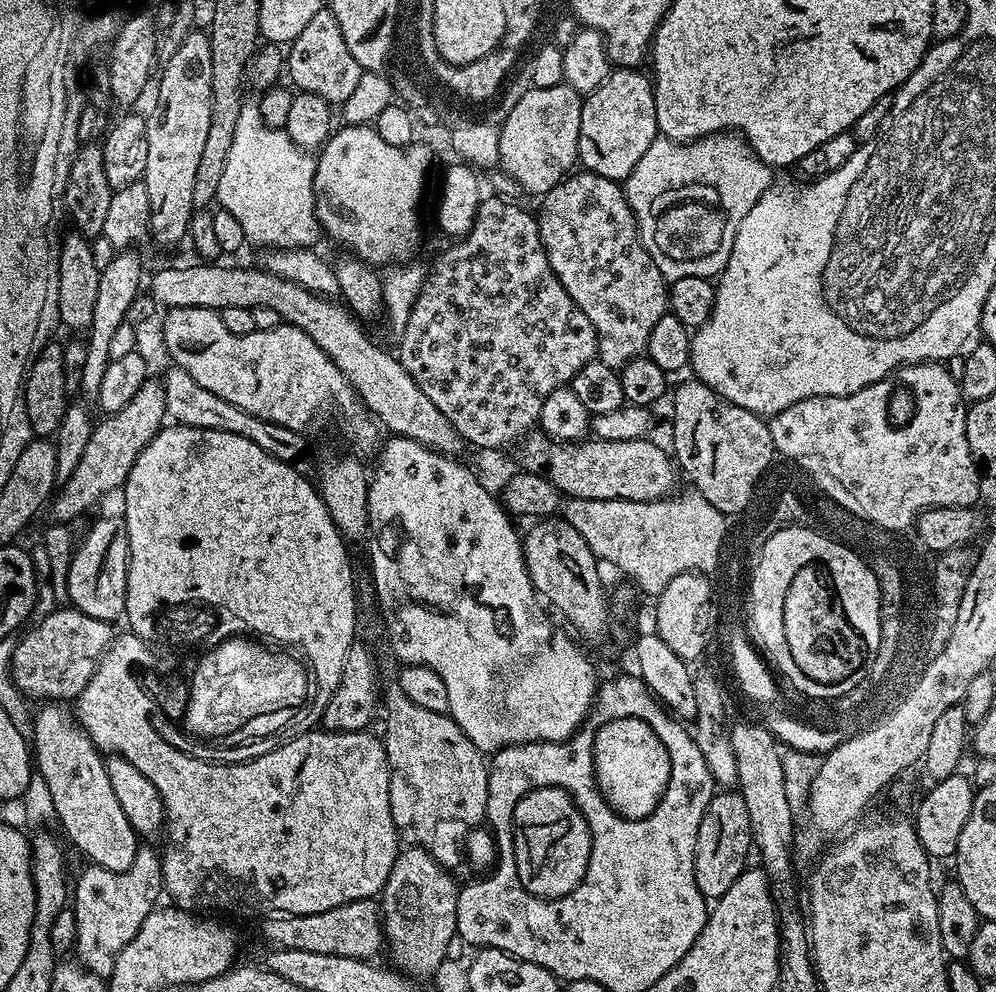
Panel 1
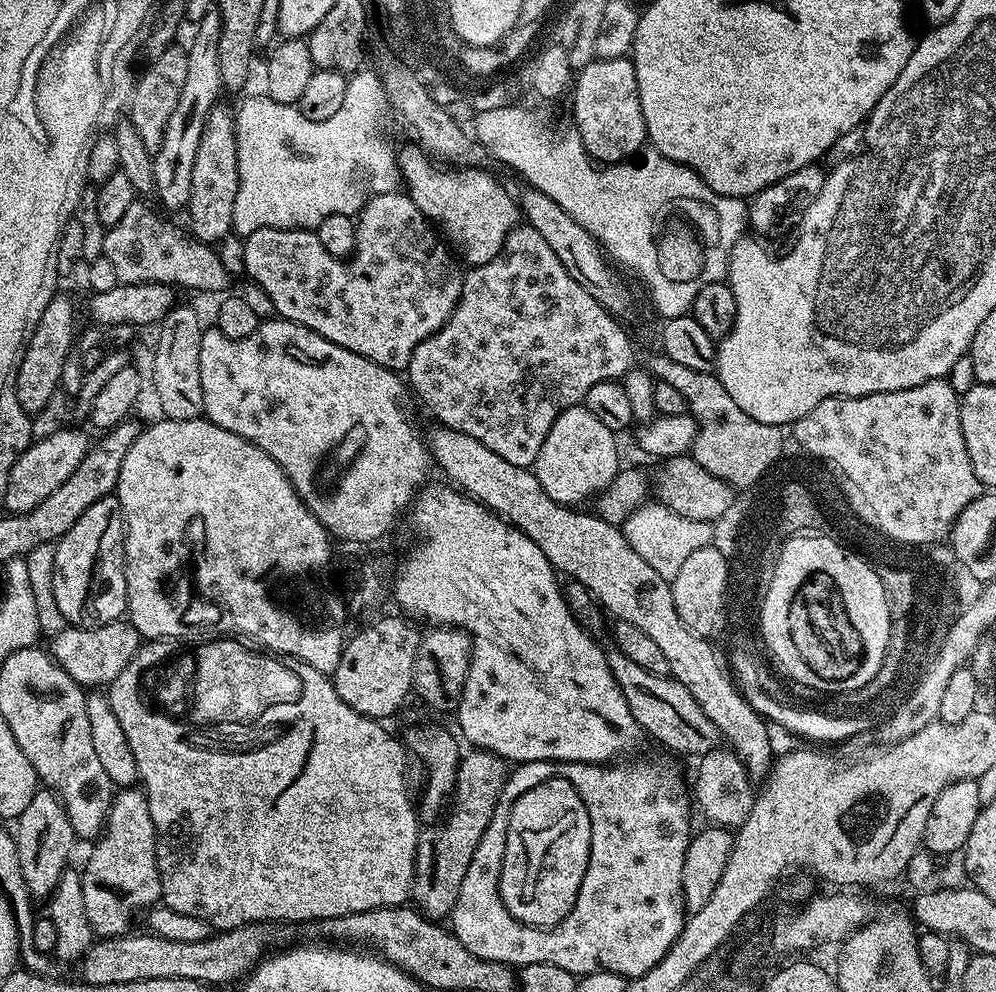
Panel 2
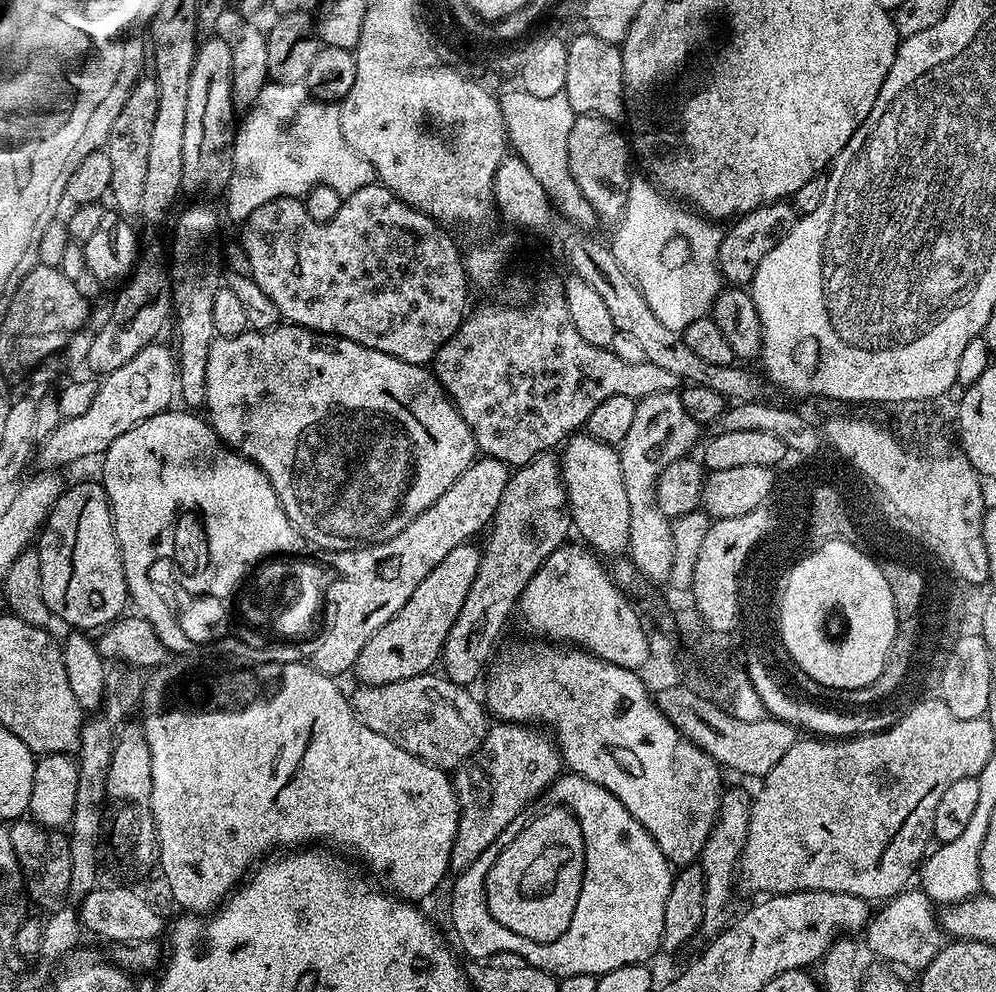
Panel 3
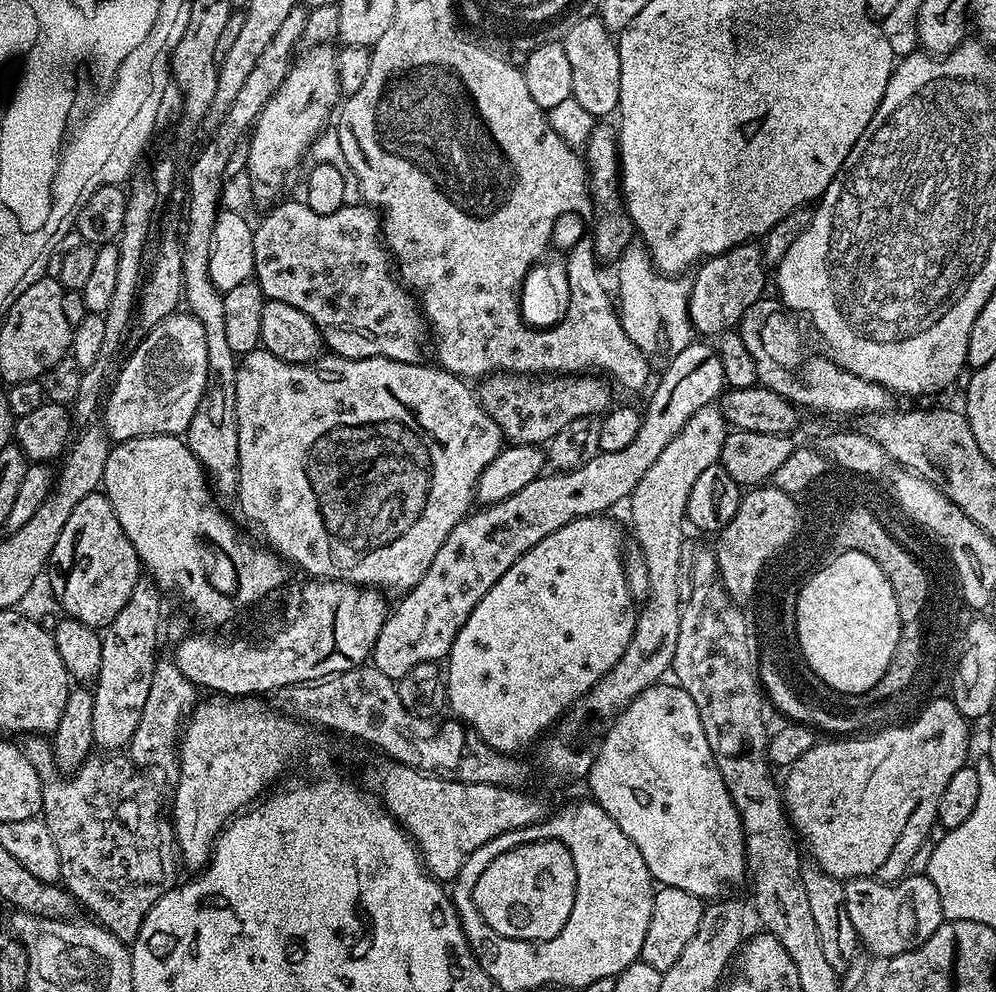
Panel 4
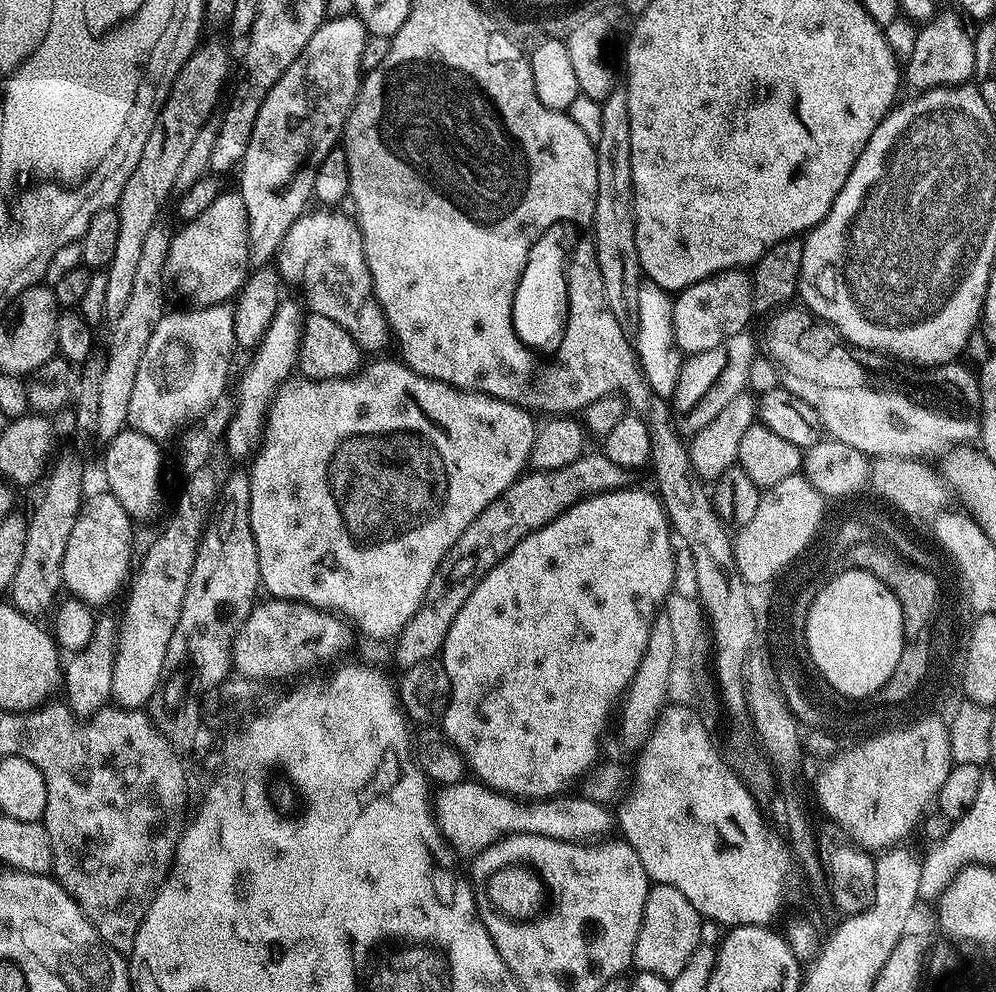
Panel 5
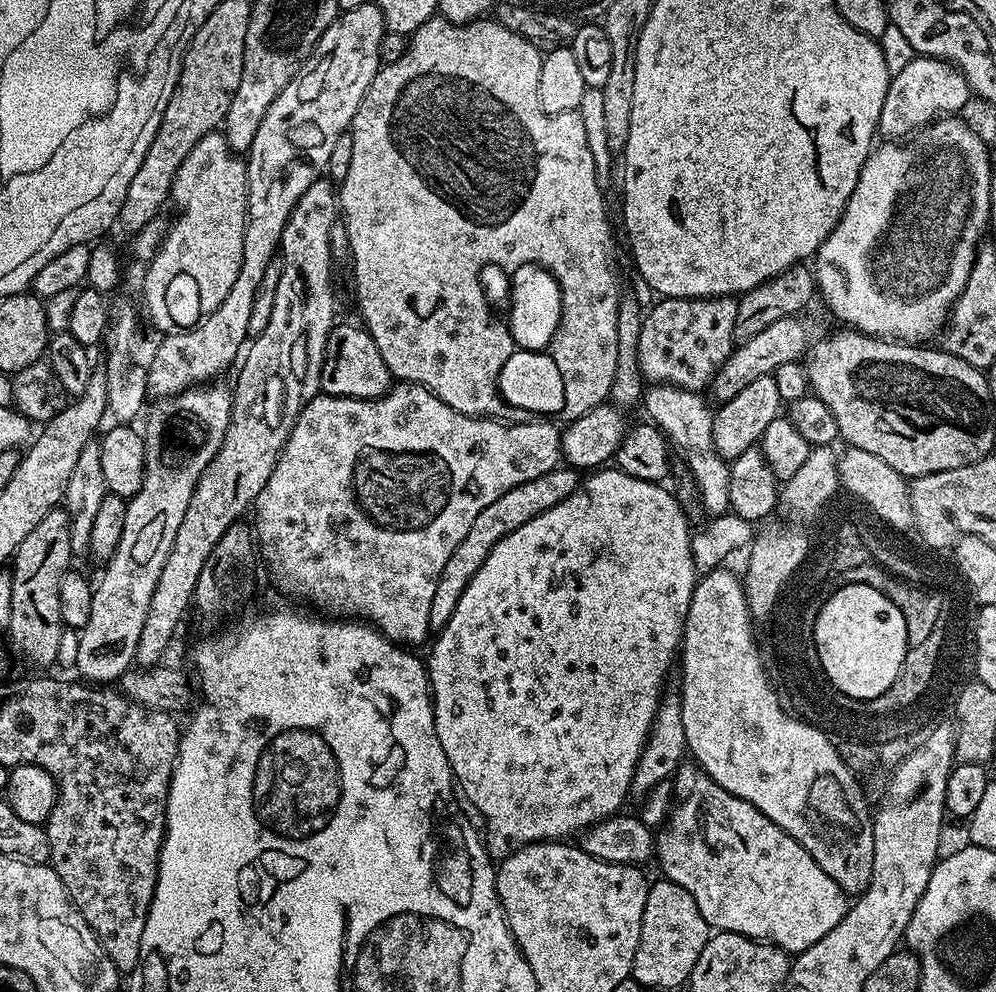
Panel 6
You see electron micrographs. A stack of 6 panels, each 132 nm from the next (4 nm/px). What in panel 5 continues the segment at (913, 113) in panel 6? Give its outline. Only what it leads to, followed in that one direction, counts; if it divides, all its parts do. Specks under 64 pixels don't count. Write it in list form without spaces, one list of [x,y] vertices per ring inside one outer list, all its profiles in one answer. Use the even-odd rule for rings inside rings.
[[[941,11],[935,18],[927,21],[917,31],[914,42],[914,54],[903,65],[902,80],[917,93],[932,88],[950,88],[963,85],[973,79],[976,70],[976,45],[973,33],[964,29],[965,21],[955,11]]]

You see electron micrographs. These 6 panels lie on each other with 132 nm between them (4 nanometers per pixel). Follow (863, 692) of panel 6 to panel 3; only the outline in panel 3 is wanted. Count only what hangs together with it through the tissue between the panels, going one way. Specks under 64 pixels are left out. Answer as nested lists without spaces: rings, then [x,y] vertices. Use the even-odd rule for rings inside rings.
[[[822,541],[813,549],[813,552],[805,552],[805,557],[796,561],[796,565],[788,576],[788,585],[783,594],[780,594],[780,633],[785,639],[783,651],[790,658],[792,668],[800,671],[808,680],[813,680],[816,684],[821,684],[824,688],[840,688],[839,690],[857,689],[861,685],[869,684],[883,670],[884,664],[888,660],[892,641],[896,632],[896,611],[894,602],[890,594],[888,580],[884,577],[884,569],[867,551],[861,551],[850,542],[846,541]]]

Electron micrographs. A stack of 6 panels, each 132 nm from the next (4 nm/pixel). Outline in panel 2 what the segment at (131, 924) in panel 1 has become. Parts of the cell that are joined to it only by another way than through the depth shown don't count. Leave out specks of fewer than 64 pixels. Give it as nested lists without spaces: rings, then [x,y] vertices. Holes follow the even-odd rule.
[[[136,786],[119,789],[112,797],[108,822],[95,845],[97,848],[89,854],[80,878],[86,918],[97,937],[125,935],[131,929],[128,927],[132,919],[140,911],[151,909],[161,899],[157,843],[158,833],[154,818],[150,818],[148,797]]]

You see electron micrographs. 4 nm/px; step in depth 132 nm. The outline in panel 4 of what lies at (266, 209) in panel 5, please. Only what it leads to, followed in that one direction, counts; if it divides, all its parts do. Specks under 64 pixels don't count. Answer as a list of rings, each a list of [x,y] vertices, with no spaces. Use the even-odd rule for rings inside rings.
[[[331,43],[318,44],[307,49],[304,57],[297,59],[292,69],[286,74],[284,85],[277,90],[266,102],[266,106],[260,111],[255,125],[250,133],[250,150],[248,151],[248,171],[246,180],[252,183],[252,192],[260,200],[275,201],[280,191],[284,188],[284,179],[291,168],[300,164],[303,156],[309,155],[312,143],[326,128],[327,120],[333,119],[338,105],[342,100],[342,93],[338,86],[338,66],[336,65],[337,49]]]

